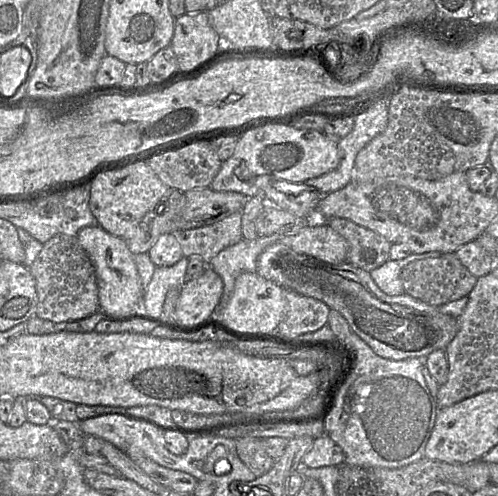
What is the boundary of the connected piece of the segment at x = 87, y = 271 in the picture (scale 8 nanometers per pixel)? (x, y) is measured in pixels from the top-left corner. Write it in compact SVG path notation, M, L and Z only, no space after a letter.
M54 235L43 243L41 251L28 268L36 280L37 317L52 322L71 322L88 317L99 310L96 272L77 236Z

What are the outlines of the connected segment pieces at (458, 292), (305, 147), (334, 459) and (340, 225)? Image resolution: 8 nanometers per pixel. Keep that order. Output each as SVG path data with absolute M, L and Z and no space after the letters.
M455 253L412 262L401 270L400 278L406 294L435 307L467 297L478 279L460 262Z
M270 124L242 130L233 137L238 141L233 154L222 162L210 185L214 191L234 191L249 197L262 197L262 187L271 182L275 188L285 191L291 183L304 183L335 169L340 163L339 141L316 130Z
M326 433L314 438L311 448L304 454L301 464L319 468L323 466L341 467L345 464L342 448Z
M339 217L326 219L326 225L345 239L348 263L370 272L390 259L391 243L380 234Z

